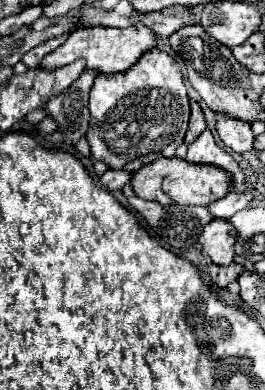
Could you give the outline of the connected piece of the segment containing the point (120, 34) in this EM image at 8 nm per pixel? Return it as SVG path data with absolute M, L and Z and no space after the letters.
M135 24L129 28L105 28L105 26L79 28L69 34L65 44L61 44L57 50L45 56L45 60L41 60L41 68L55 70L79 58L85 58L85 70L97 70L99 74L117 74L131 68L141 58L141 54L149 52L151 48L155 48L155 34L143 24Z

